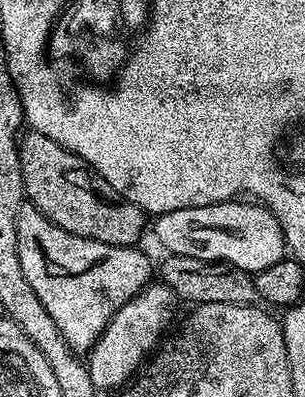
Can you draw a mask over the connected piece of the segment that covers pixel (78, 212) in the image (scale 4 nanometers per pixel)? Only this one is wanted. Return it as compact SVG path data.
M33 131L21 134L18 158L25 200L37 207L52 223L56 223L56 227L77 237L109 245L134 247L139 244L142 232L148 229L148 214L136 207L136 203L124 199L124 195L120 195L120 191L116 191L112 183L90 168L84 159L60 147L60 143L52 143L48 135Z

